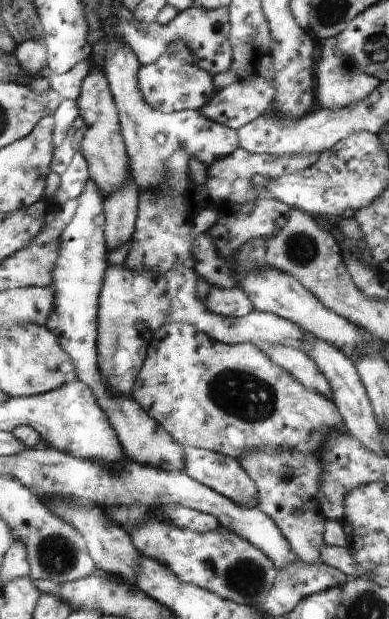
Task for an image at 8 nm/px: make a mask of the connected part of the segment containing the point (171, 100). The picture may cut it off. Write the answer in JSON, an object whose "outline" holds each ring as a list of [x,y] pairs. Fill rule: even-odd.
{"outline":[[[181,40],[168,45],[166,53],[154,61],[152,65],[140,67],[140,85],[144,85],[146,104],[154,110],[170,114],[181,110],[194,110],[204,107],[208,99],[214,95],[212,75],[200,69],[194,61],[195,55]]]}

